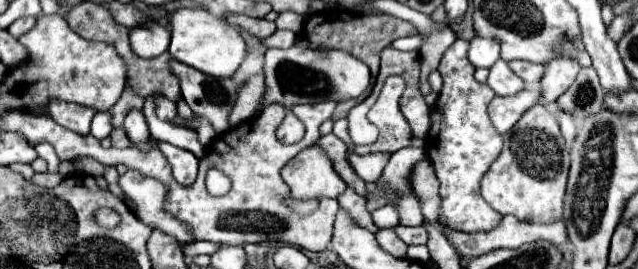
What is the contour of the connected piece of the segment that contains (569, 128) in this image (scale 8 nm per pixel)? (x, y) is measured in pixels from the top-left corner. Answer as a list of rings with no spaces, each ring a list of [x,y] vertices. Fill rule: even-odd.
[[[556,111],[556,119],[560,123],[560,129],[562,129],[562,135],[566,139],[566,143],[570,145],[574,139],[576,139],[576,125],[574,125],[574,119],[570,115],[562,115],[560,111]]]

